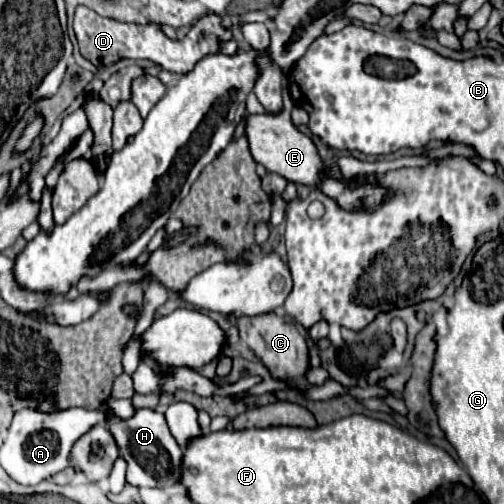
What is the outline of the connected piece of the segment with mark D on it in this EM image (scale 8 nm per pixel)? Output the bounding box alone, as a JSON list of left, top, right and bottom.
[75,6,233,74]

